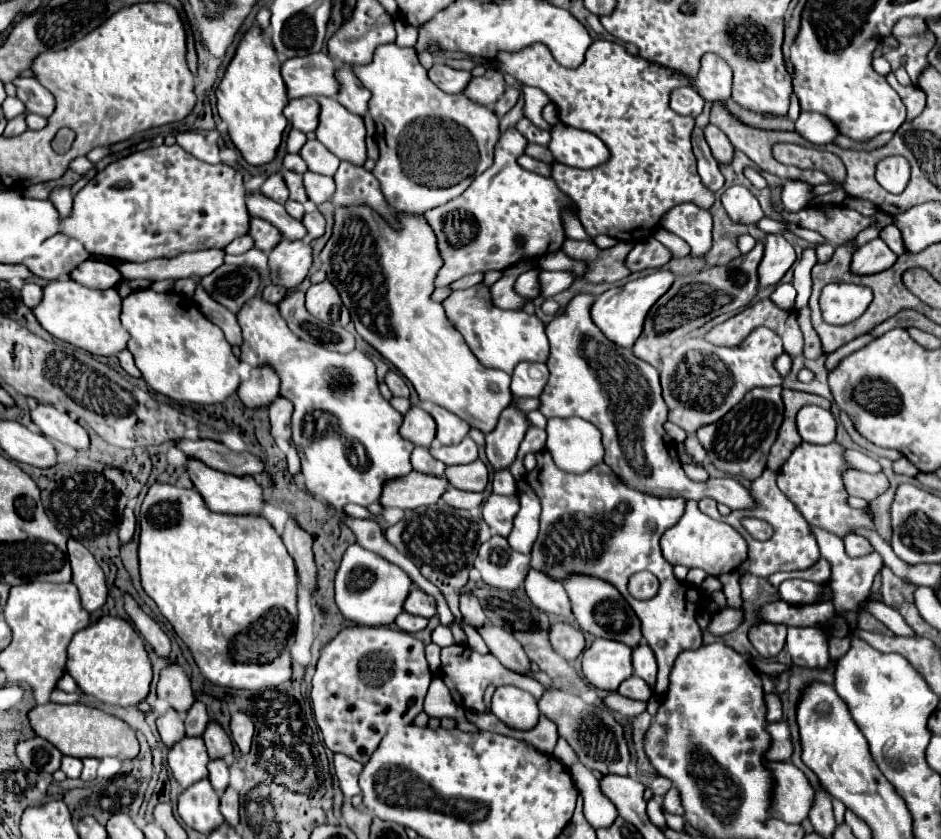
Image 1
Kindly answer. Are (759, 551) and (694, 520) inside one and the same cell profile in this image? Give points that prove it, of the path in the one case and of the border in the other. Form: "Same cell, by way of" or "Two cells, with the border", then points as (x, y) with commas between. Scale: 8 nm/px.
Two cells, with the border (698, 501), (699, 509), (704, 514), (707, 514), (714, 520), (719, 520), (733, 526), (748, 543), (747, 560), (738, 570)

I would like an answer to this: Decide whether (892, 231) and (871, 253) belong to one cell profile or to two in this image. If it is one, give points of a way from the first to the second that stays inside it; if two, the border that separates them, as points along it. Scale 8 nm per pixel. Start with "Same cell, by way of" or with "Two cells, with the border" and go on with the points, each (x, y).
Two cells, with the border (879, 237), (882, 238), (882, 240), (885, 240), (886, 244), (892, 249), (892, 252), (894, 252), (894, 254), (897, 254), (899, 257)

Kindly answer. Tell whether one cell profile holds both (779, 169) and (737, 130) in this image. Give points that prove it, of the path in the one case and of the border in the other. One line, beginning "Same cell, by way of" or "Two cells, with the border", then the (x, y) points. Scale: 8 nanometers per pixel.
Same cell, by way of (764, 154)

